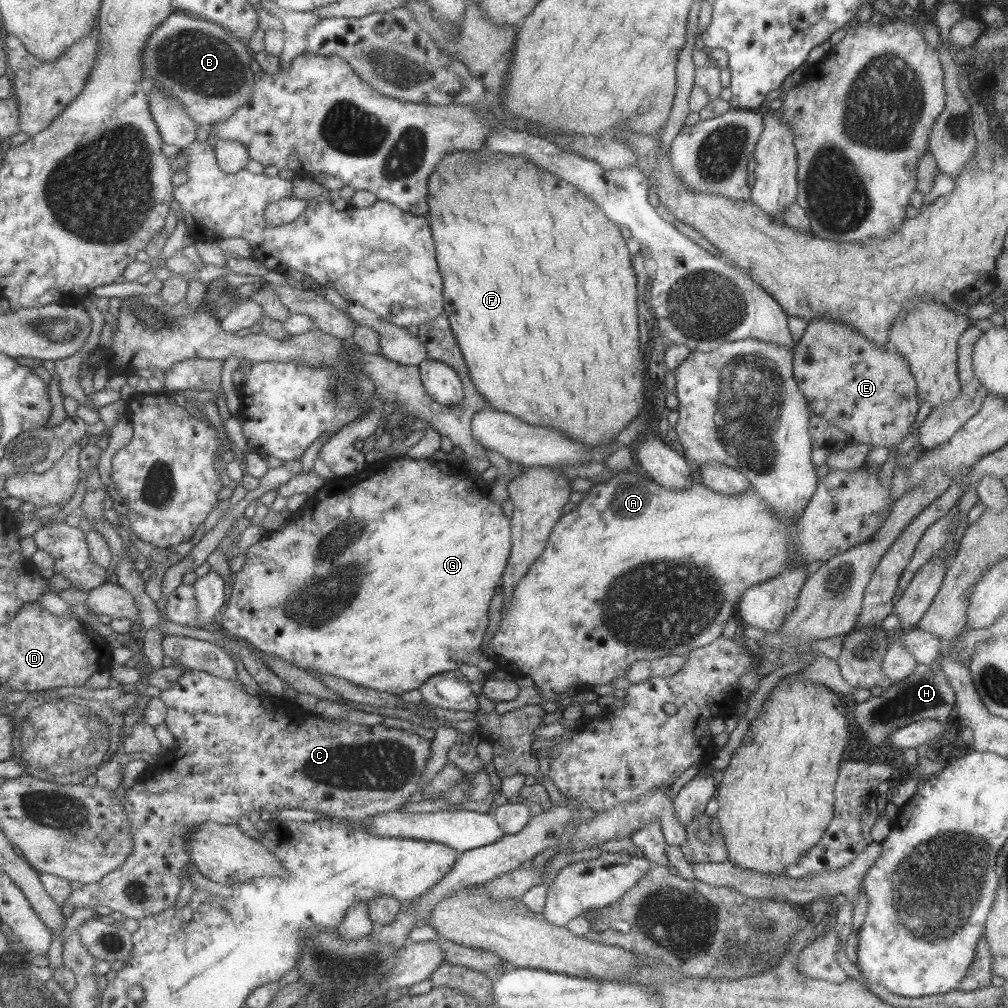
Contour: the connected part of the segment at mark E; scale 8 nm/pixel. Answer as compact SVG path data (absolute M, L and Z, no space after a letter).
M814 319L807 324L802 337L795 344L793 350L793 375L796 379L800 392L806 397L810 411L818 417L824 418L831 426L842 430L846 435L851 437L855 444L866 444L876 446L884 446L890 448L902 444L910 432L913 421L916 420L918 414L918 391L917 384L912 376L907 360L889 344L880 346L873 343L873 340L867 339L860 331L855 331L848 323L844 324L842 321L835 321L834 319Z

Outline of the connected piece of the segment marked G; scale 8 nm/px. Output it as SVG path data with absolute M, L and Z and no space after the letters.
M408 455L396 459L384 458L380 462L365 464L365 468L341 480L326 482L319 495L310 497L302 506L302 514L290 520L282 532L272 532L268 538L260 539L243 553L246 562L233 585L230 600L224 606L221 625L225 634L241 639L252 649L258 649L291 662L304 670L337 676L352 684L379 690L380 692L402 694L415 689L431 676L458 669L462 664L474 665L486 675L498 669L495 661L488 662L481 650L482 638L488 628L488 608L497 593L500 578L503 577L512 551L511 518L504 515L502 507L487 497L486 491L471 487L475 474L466 468L462 460L452 461L451 474L435 467L431 459L415 460Z

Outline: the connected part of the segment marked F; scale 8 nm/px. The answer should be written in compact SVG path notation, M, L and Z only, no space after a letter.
M480 148L478 152L459 150L445 154L429 176L427 187L429 204L427 217L435 242L438 268L444 279L444 313L451 324L478 392L494 409L516 416L530 426L558 428L586 446L598 446L608 442L618 430L626 426L626 422L639 416L638 412L644 406L645 375L636 372L644 361L638 337L637 276L632 269L632 256L616 223L608 220L606 214L586 194L574 188L573 184L560 180L548 170L534 166L530 160L526 160L526 156L508 156L502 152L494 154L488 152L486 148Z

